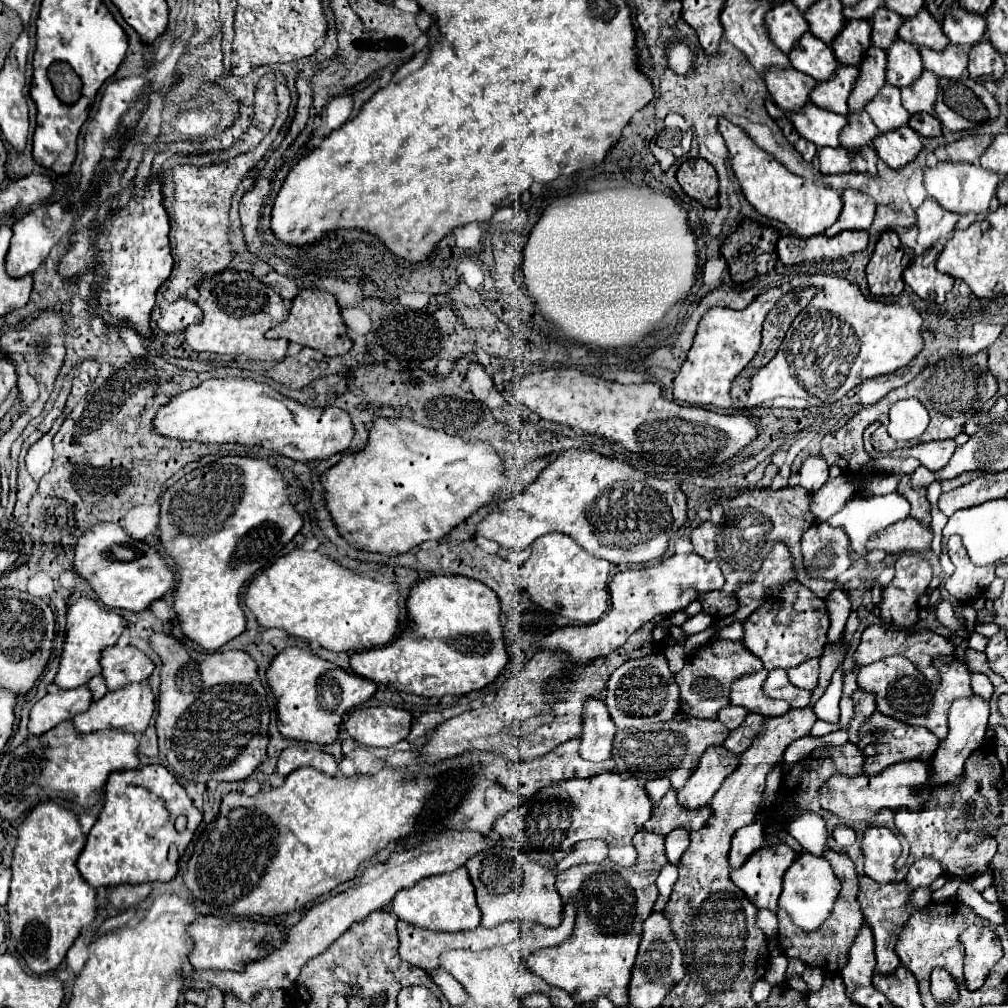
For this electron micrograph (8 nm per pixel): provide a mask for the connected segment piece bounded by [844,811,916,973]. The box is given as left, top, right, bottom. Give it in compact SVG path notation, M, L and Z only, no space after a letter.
M880 811L878 817L874 817L874 821L856 821L854 823L854 831L858 833L858 839L852 847L844 849L844 853L854 861L856 865L856 871L858 871L858 877L860 877L860 889L858 889L858 901L860 901L860 907L862 907L862 913L864 913L864 921L866 925L870 925L872 933L874 933L874 943L876 943L876 971L878 973L892 973L896 967L898 967L898 955L894 951L894 945L896 945L896 939L904 927L904 923L912 917L912 913L916 911L912 907L912 891L910 885L906 881L890 881L890 883L878 883L874 879L870 879L866 873L864 873L864 855L862 855L862 849L860 849L860 843L862 843L862 837L864 837L864 831L868 827L888 827L892 833L898 835L898 829L894 827L894 811Z

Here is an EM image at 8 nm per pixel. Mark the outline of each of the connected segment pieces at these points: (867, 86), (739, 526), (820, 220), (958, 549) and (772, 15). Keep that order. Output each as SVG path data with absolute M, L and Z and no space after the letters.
M870 47L864 63L860 65L860 77L850 95L850 111L860 113L866 105L882 91L886 83L886 51L880 47Z
M786 487L780 491L752 489L732 499L726 499L710 509L712 517L694 529L690 533L690 539L694 543L694 551L700 557L708 561L710 559L718 561L726 585L720 591L710 591L698 597L698 601L704 607L704 613L712 617L732 617L738 611L738 595L736 595L738 585L742 581L750 581L750 577L762 567L764 557L776 543L786 543L788 551L792 553L798 581L806 585L812 593L816 593L820 599L826 599L826 593L834 589L834 581L810 577L806 575L806 569L802 565L800 537L810 527L810 523L814 523L814 515L810 515L808 503L810 503L810 493L802 487Z
M718 117L718 131L724 137L726 147L730 151L732 171L740 181L742 193L760 215L784 223L798 237L822 235L830 225L834 225L842 209L842 199L836 189L816 185L810 179L790 173L782 163L770 157L770 153L760 149L742 127L730 123L726 117Z
M952 535L948 539L948 555L950 555L956 571L946 579L946 589L958 601L968 603L968 601L980 597L982 591L994 581L996 565L984 565L984 567L974 565L958 535Z
M782 1L780 5L776 5L776 9L774 7L770 9L766 13L766 27L770 39L784 53L790 53L790 49L794 49L802 35L810 31L808 21L802 17L802 13L798 13L798 9L794 9L792 1Z

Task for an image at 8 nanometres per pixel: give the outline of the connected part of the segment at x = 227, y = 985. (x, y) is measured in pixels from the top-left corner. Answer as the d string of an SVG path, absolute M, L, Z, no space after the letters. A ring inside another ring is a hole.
M444 831L436 839L426 841L416 849L408 849L408 851L398 849L384 865L368 867L364 871L362 879L358 881L358 885L314 905L312 909L308 909L304 913L304 917L300 919L300 923L296 923L288 929L284 947L276 949L274 953L270 953L270 957L266 957L262 961L254 961L254 963L246 965L246 969L242 973L236 973L236 971L196 971L186 961L182 967L182 973L180 973L186 979L186 989L206 989L206 987L214 985L220 991L230 989L242 1001L252 1001L252 997L260 989L288 989L298 979L302 965L308 959L326 951L352 923L362 921L372 911L386 907L400 889L414 887L424 877L454 871L454 869L462 867L470 857L474 857L474 853L488 849L490 845L492 843L486 837L472 833L472 831Z

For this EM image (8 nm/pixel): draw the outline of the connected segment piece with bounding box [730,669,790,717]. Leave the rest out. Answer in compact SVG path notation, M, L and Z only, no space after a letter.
M762 669L758 673L752 673L748 677L734 681L732 693L730 693L732 705L740 705L750 713L760 713L764 717L784 715L790 709L790 703L766 697L766 693L762 693L762 683L766 681L766 677L768 677L768 671Z

